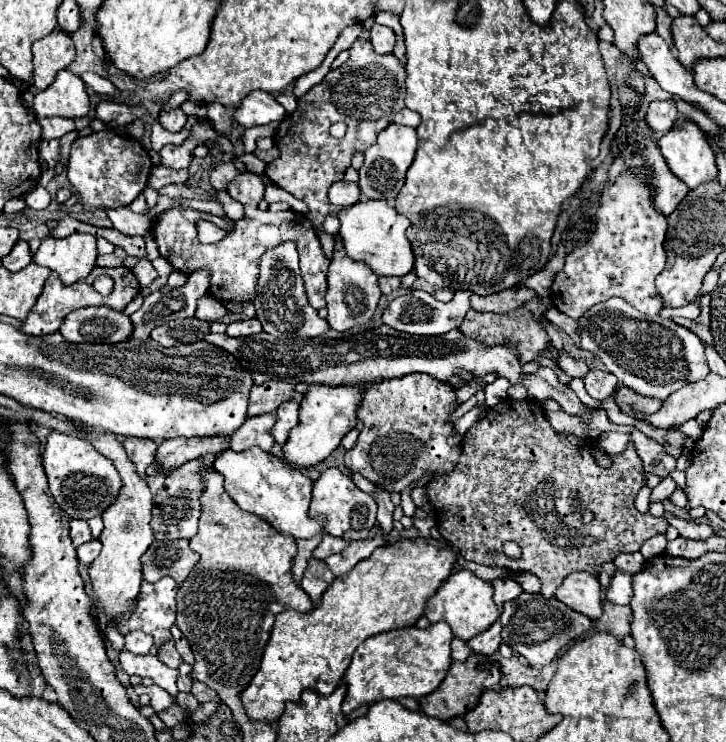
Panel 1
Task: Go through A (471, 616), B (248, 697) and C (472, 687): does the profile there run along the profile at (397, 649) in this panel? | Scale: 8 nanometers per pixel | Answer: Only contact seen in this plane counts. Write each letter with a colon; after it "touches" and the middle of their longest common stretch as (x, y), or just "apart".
A: touches (447, 623)
B: touches (370, 637)
C: touches (439, 684)

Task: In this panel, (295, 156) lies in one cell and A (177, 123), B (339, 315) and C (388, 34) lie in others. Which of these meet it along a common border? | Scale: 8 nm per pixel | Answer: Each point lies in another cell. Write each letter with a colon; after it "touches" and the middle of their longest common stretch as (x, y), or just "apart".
A: apart
B: touches (333, 247)
C: touches (375, 51)

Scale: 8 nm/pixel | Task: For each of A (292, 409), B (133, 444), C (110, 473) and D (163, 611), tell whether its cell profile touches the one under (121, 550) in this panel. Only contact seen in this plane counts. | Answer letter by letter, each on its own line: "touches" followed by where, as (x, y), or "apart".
A: apart
B: touches (131, 460)
C: touches (113, 465)
D: touches (134, 604)

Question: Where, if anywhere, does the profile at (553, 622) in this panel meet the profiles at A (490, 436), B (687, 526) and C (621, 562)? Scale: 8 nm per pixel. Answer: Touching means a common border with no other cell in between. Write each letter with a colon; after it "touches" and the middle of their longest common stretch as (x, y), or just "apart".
A: touches (545, 597)
B: apart
C: apart

